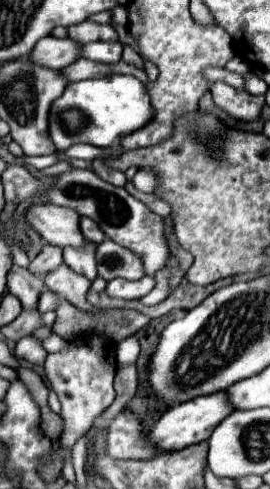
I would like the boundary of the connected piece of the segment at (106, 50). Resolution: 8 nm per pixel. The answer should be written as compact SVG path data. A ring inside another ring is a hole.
M89 42L79 46L81 58L89 58L101 64L115 64L117 60L121 60L121 50L121 42Z

